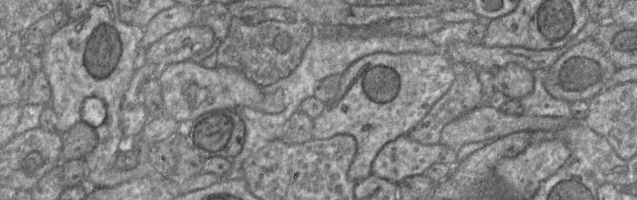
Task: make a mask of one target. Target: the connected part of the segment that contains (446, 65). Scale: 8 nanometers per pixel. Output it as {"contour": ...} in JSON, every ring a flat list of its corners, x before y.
{"contour":[[442,51,437,54,377,53,354,62,343,74,337,95,328,103,318,117,313,119,313,139,330,139,347,134,356,140,357,152,348,170,351,181,359,183,372,174,372,164,380,150,398,137,408,135,428,114,432,106,449,90,455,80,452,62]]}

